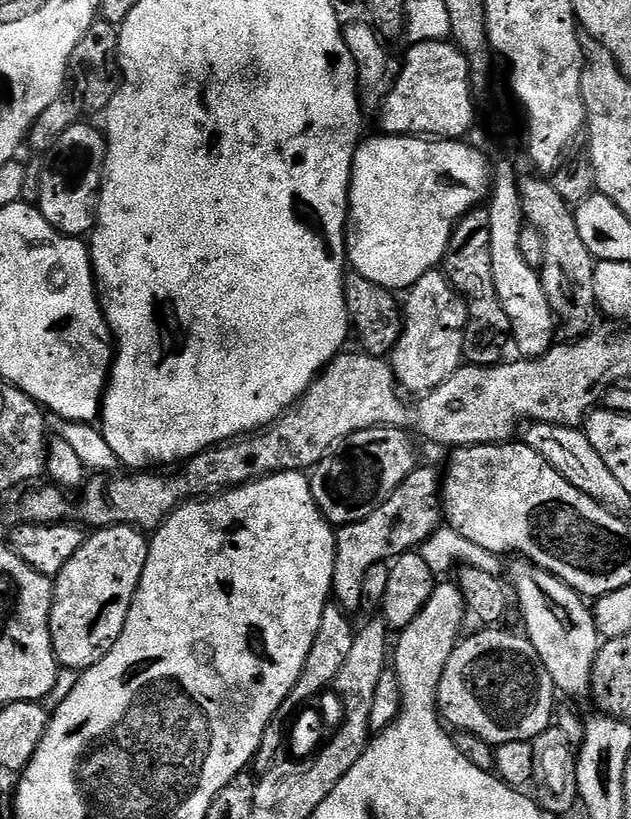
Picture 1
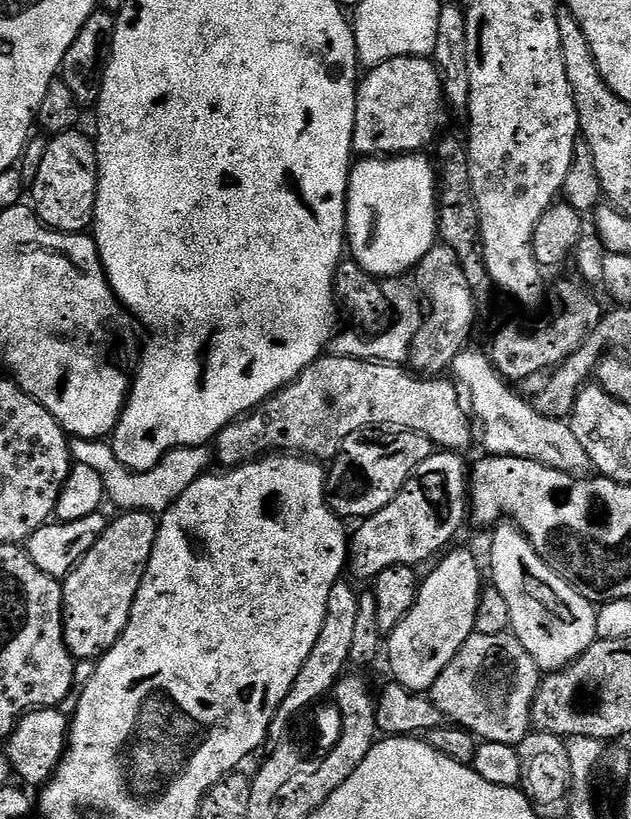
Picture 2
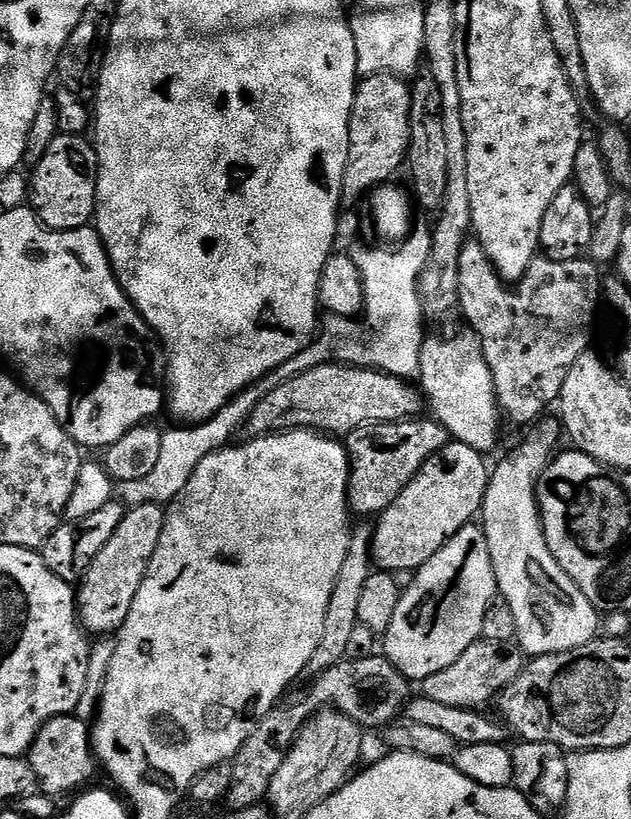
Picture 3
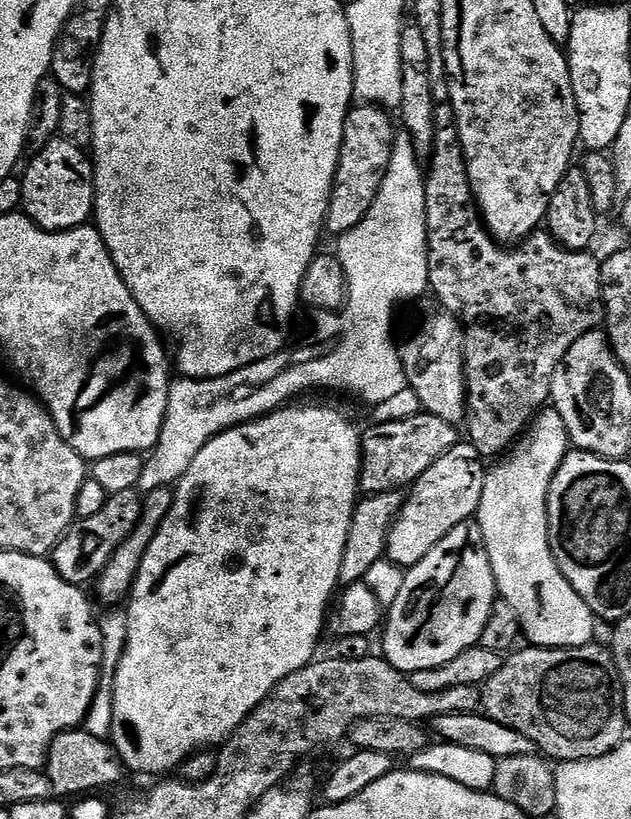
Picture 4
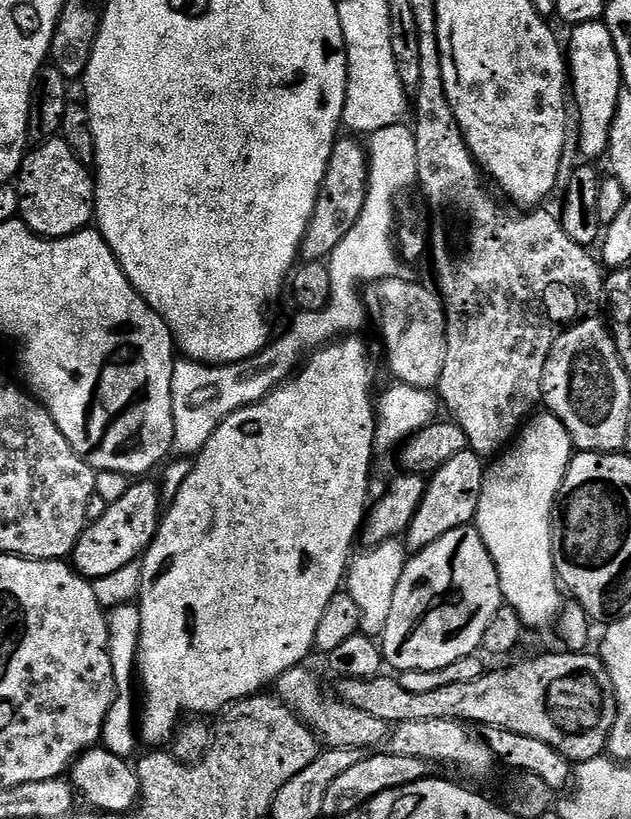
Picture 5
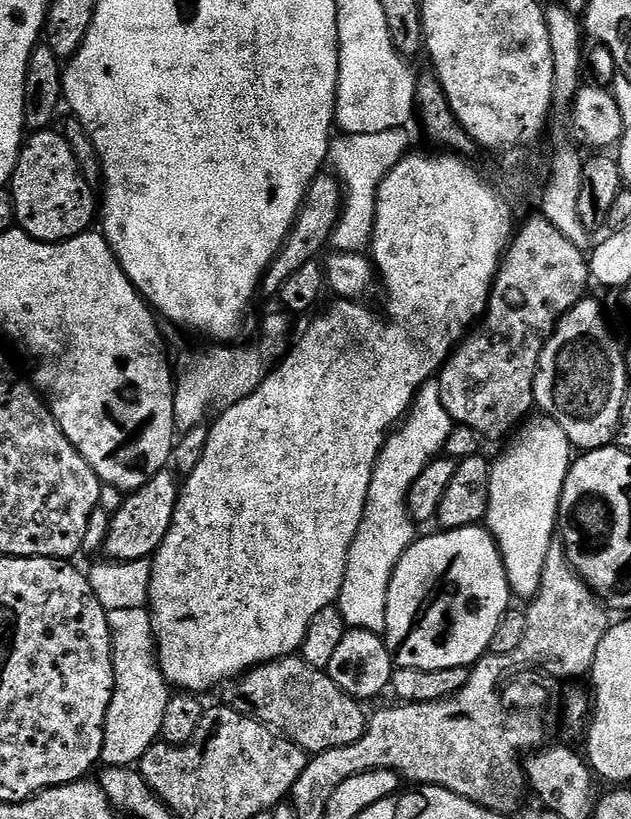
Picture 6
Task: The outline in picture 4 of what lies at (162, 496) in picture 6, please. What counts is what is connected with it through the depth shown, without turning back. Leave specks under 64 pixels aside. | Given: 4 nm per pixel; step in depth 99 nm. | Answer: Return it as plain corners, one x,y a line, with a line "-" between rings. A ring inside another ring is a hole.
136,488
111,493
98,514
77,519
62,538
62,542
58,542
50,557
52,565
62,578
66,578
66,582
81,586
91,585
110,562
118,546
122,546
122,542
130,538
143,513
144,496

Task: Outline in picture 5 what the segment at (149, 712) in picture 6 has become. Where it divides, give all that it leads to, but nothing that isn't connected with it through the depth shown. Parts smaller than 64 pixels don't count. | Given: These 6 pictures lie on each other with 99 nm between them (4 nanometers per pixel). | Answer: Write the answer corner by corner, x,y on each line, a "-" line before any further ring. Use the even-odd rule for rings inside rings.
135,603
109,608
106,615
108,633
110,634
110,662
114,666
118,695
106,714
102,744
114,754
132,758
137,755
136,744
138,745
138,712
137,709
136,712
132,709
132,684
134,688
134,677
137,675
136,655
138,654
138,642
142,630
142,618
140,617
140,609

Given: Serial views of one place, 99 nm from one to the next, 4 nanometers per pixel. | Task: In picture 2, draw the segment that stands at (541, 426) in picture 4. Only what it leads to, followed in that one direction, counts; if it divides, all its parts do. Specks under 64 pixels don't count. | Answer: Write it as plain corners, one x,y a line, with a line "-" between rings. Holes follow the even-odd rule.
501,523
493,532
491,583
510,606
511,631
530,650
541,673
567,668
597,640
597,609
536,553
515,524

